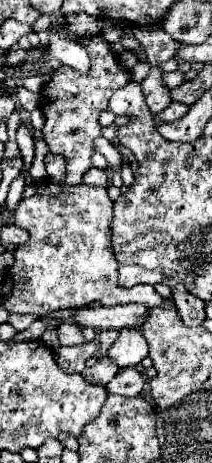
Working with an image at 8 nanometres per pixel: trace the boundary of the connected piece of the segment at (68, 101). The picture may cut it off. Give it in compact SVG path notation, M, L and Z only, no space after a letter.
M69 23L57 25L57 31L65 37L71 37L73 41L81 43L89 57L91 57L91 67L87 73L79 73L73 67L61 65L53 71L51 79L41 87L41 101L39 109L43 111L45 117L45 127L43 127L43 139L49 145L49 151L61 153L67 157L67 179L65 183L81 183L81 177L87 169L91 169L91 157L95 153L95 137L101 135L101 123L99 115L101 111L107 109L111 95L125 87L131 81L131 71L119 65L117 55L111 49L111 43L101 35L91 35L91 37L77 37L69 31Z

